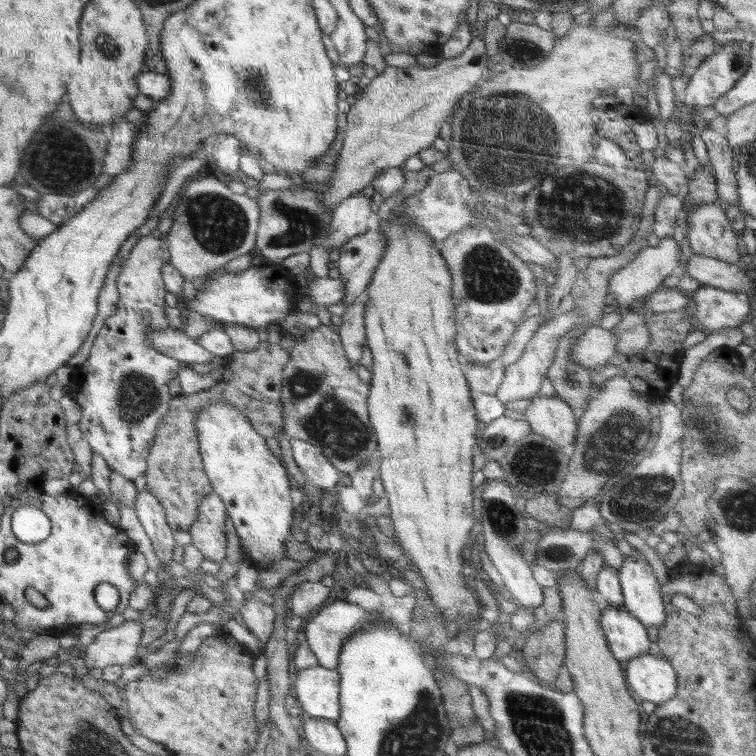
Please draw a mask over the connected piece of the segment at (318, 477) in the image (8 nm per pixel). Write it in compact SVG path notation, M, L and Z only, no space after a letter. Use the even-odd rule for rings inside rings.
M290 438L292 456L307 480L324 489L338 489L342 474L316 446L303 440Z

